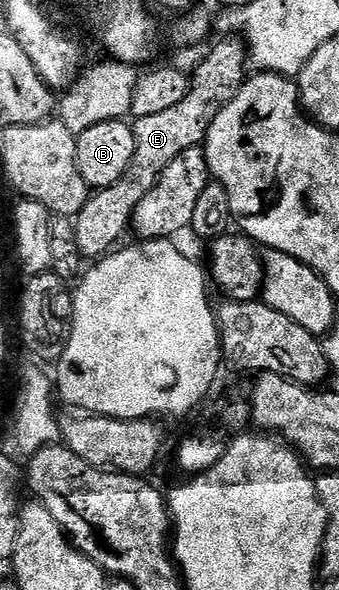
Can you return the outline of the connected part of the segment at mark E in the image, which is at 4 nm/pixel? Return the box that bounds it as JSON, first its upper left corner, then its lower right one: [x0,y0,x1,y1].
[73,36,247,259]

